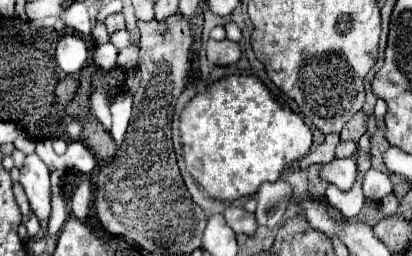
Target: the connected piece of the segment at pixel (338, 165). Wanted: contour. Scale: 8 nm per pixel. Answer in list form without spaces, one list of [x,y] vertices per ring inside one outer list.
[[[355,151],[351,157],[345,157],[345,159],[335,157],[331,163],[321,165],[319,179],[327,185],[339,187],[341,191],[349,191],[357,179],[357,157],[359,157],[359,151]]]

